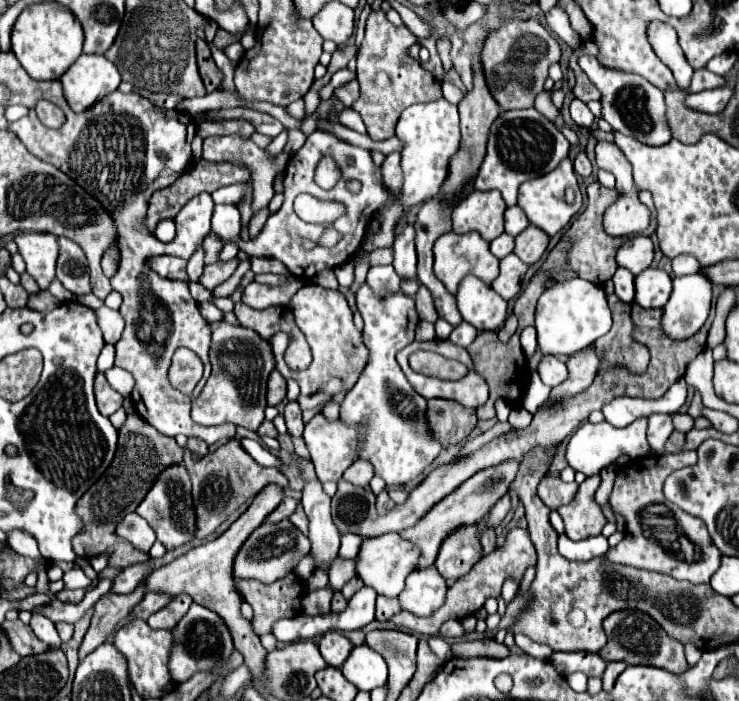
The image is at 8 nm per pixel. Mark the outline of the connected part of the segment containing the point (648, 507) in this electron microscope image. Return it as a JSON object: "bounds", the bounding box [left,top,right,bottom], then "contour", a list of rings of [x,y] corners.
{"bounds":[607,451,721,583],"contour":[[[695,451],[665,453],[655,457],[641,457],[617,469],[615,487],[611,493],[611,509],[627,519],[627,531],[623,541],[607,551],[607,559],[613,563],[625,563],[631,567],[657,571],[675,579],[691,583],[709,583],[711,575],[719,567],[721,553],[713,547],[707,527],[701,519],[681,511],[677,505],[663,497],[665,479],[687,465],[697,461]]]}

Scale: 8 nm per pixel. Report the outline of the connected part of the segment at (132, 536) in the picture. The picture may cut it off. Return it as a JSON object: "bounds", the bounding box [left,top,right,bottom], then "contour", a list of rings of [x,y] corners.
{"bounds":[117,513,155,553],"contour":[[[127,513],[125,519],[117,525],[117,535],[125,541],[129,541],[137,551],[149,553],[151,545],[155,543],[155,533],[149,527],[149,523],[137,515],[137,513]]]}

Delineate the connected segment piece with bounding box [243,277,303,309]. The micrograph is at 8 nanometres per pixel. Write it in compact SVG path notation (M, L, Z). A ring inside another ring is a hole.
M293 277L289 287L269 287L259 283L249 283L243 291L243 303L253 309L267 309L271 305L289 305L289 299L303 287L303 281Z

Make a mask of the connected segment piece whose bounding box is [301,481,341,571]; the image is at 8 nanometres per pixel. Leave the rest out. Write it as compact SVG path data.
M311 481L303 489L303 509L309 519L309 541L311 541L311 557L315 569L325 569L333 565L339 551L341 533L335 527L329 511L329 497L323 493L319 481Z

